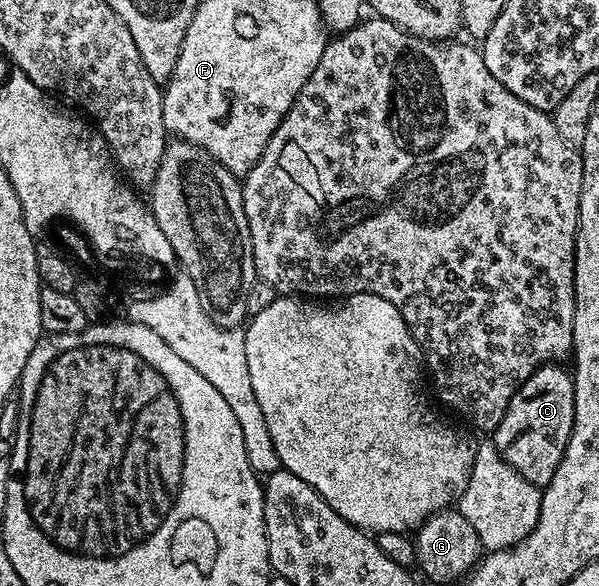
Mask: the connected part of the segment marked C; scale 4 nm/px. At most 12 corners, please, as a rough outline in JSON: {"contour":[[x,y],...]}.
{"contour":[[540,366],[503,407],[491,445],[546,487],[574,424],[574,380]]}

